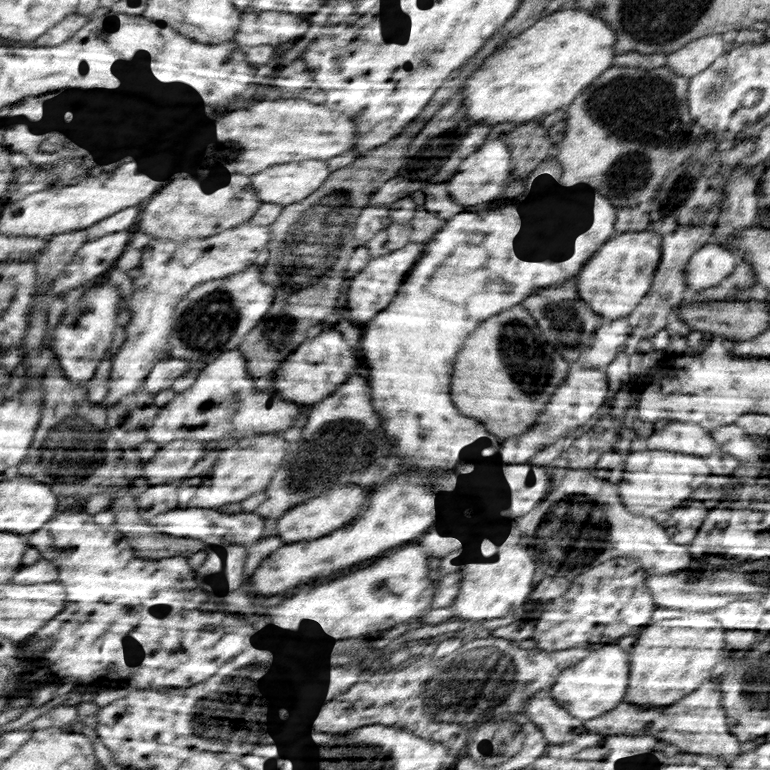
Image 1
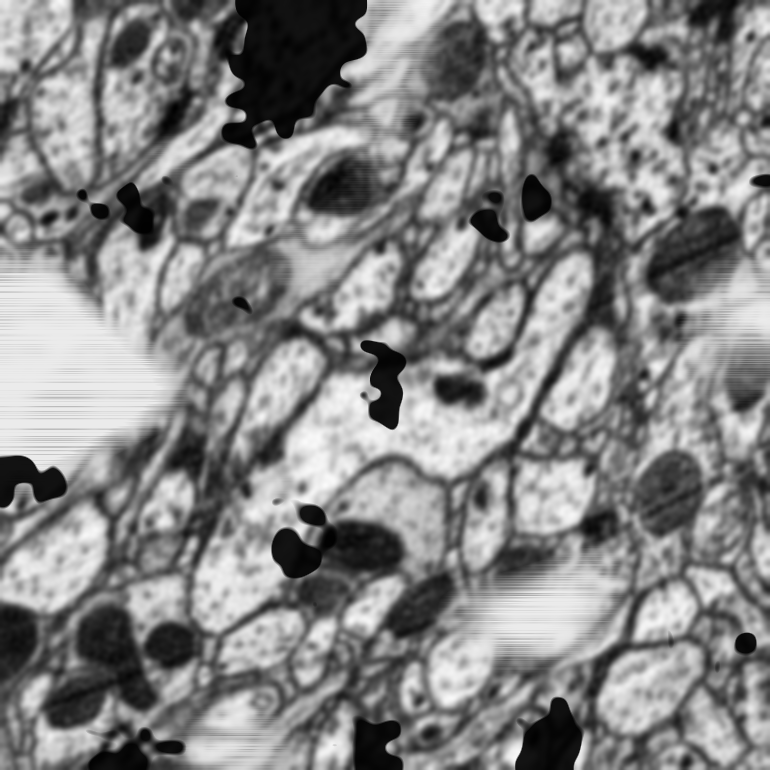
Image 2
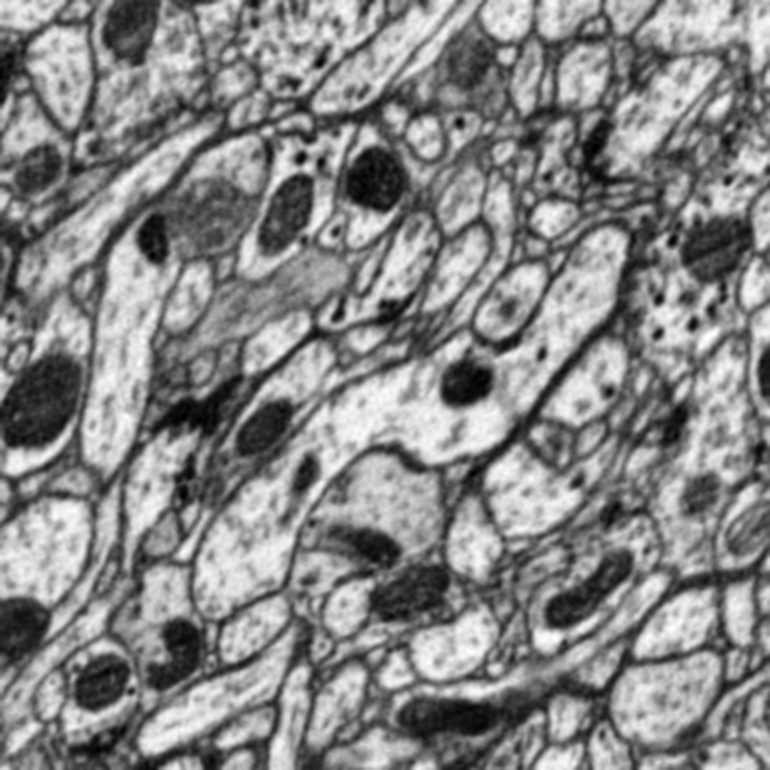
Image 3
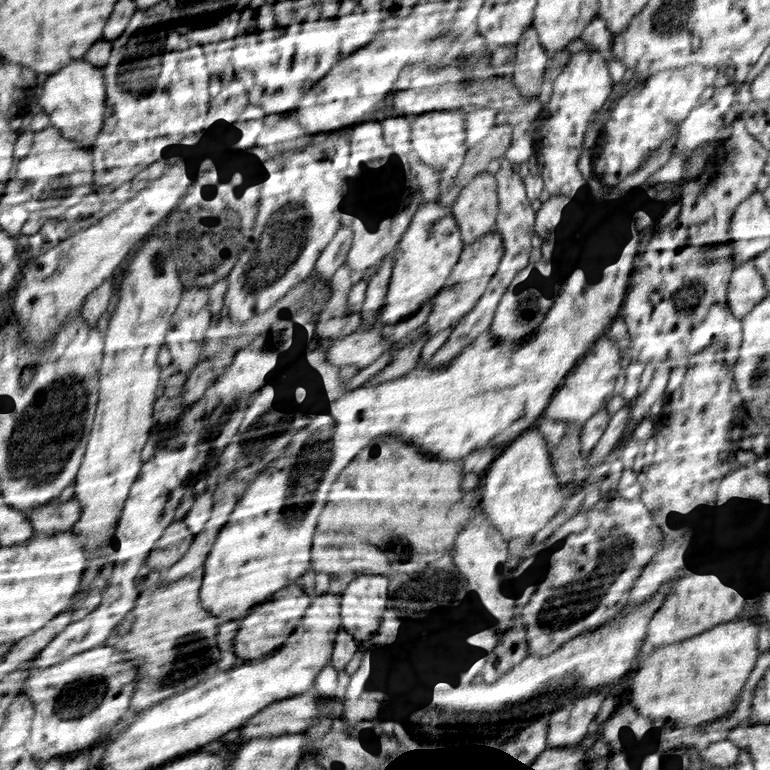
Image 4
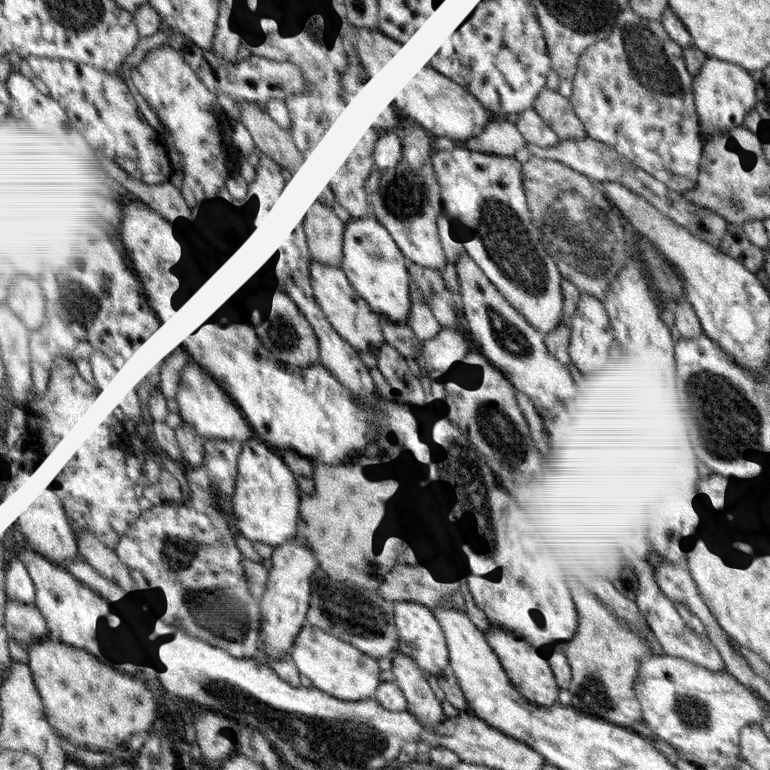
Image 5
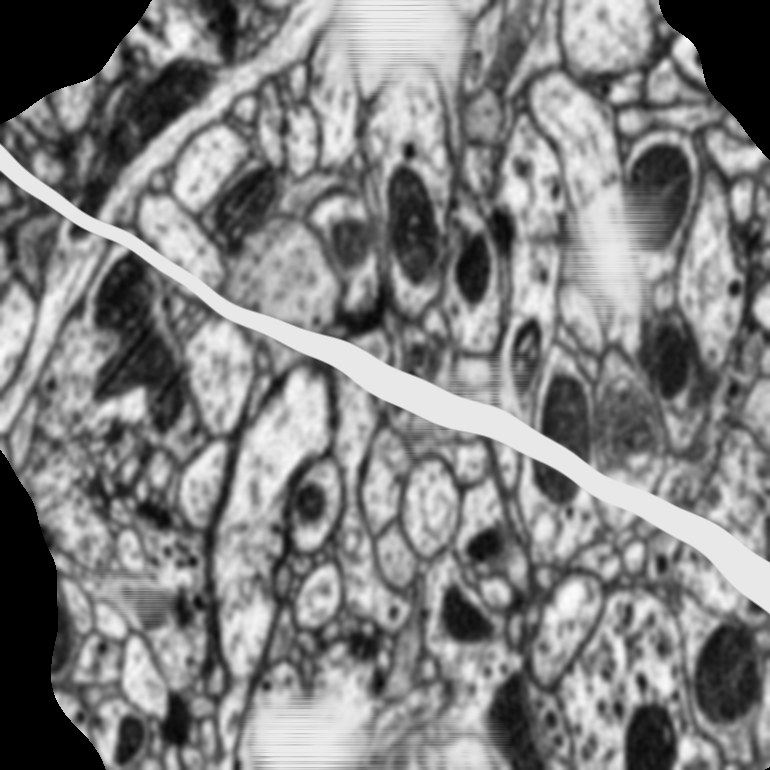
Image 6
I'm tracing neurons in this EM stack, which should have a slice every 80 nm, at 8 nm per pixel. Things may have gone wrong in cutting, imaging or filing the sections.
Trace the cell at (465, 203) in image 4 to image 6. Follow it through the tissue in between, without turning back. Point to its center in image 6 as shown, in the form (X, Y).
(400, 568)

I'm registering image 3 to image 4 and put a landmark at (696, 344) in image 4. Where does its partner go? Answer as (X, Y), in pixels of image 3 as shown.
(706, 347)

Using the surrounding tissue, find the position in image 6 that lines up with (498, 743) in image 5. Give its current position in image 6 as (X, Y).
(317, 17)

